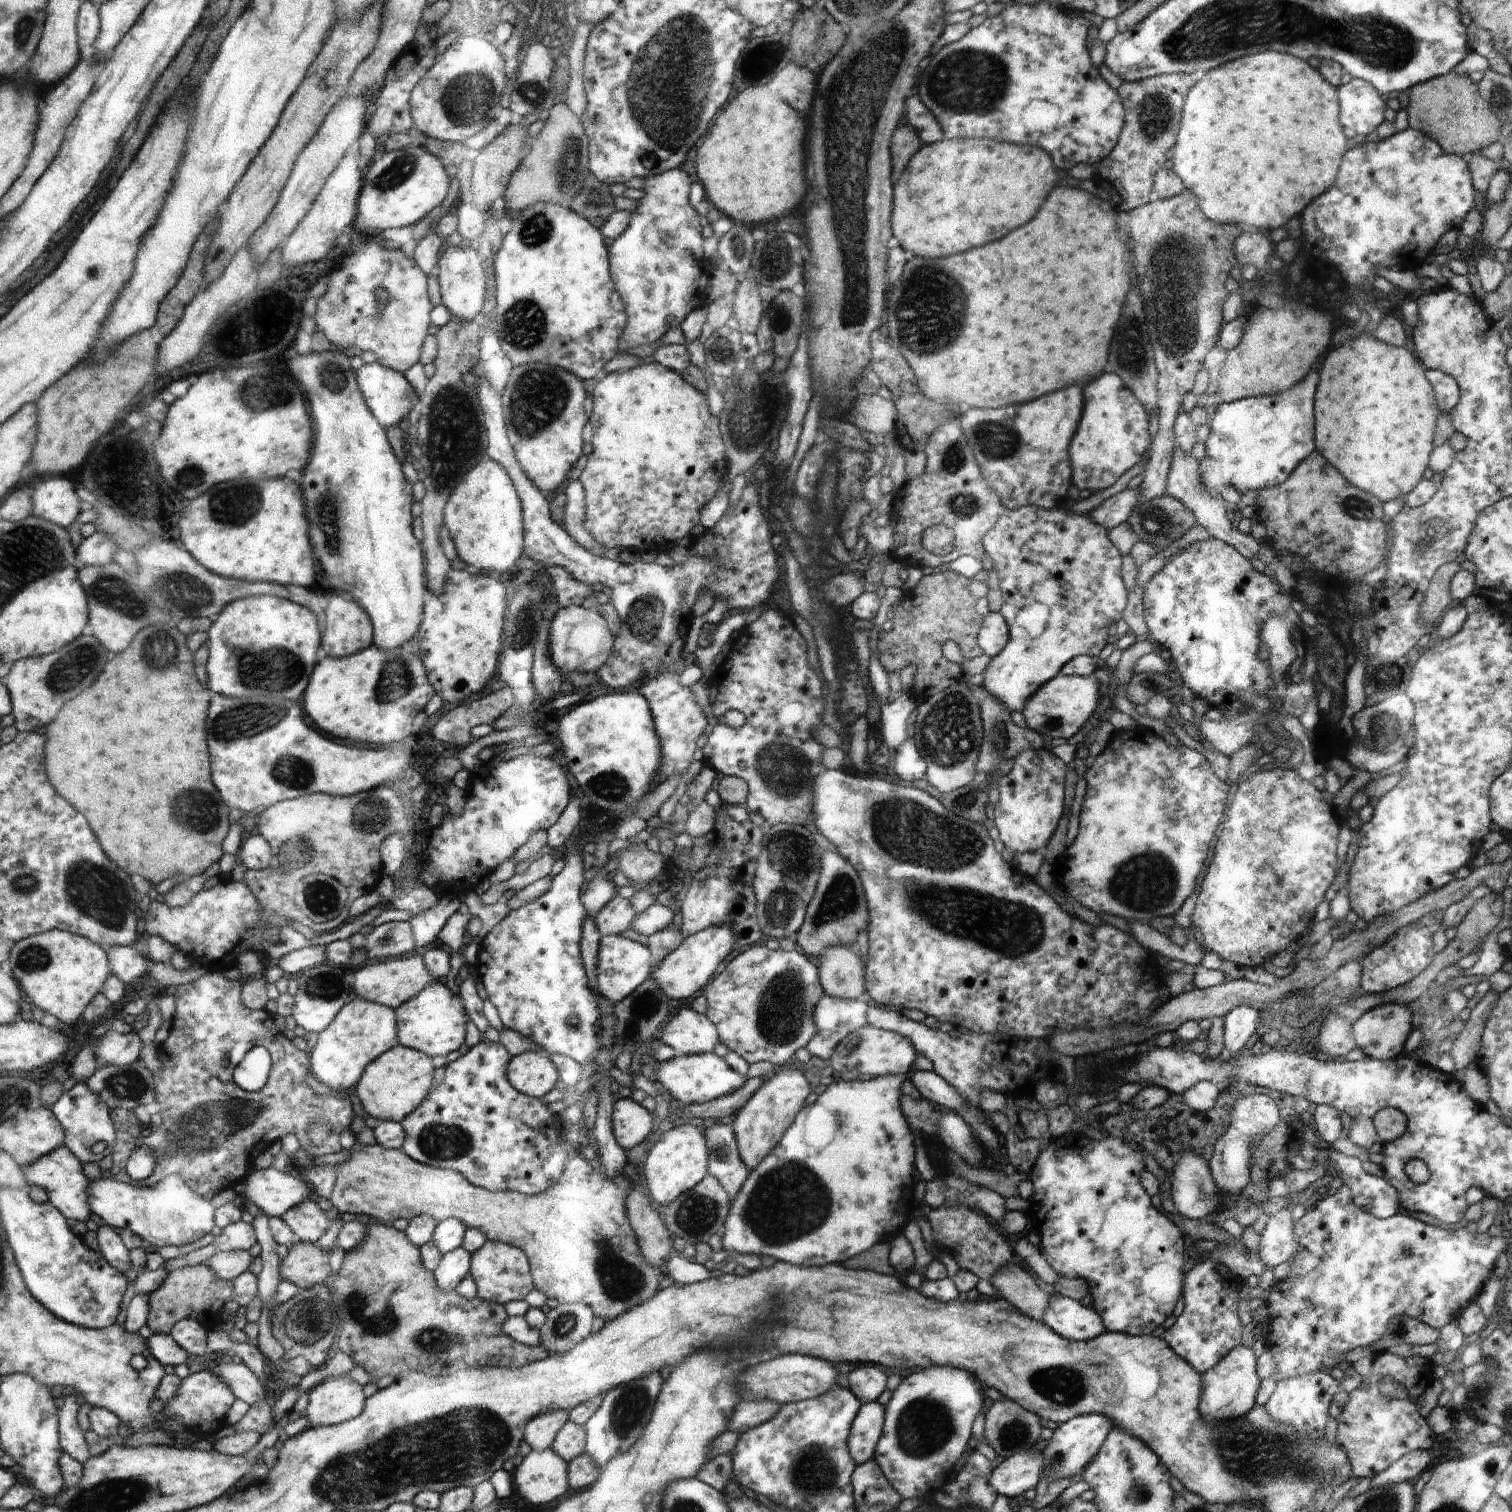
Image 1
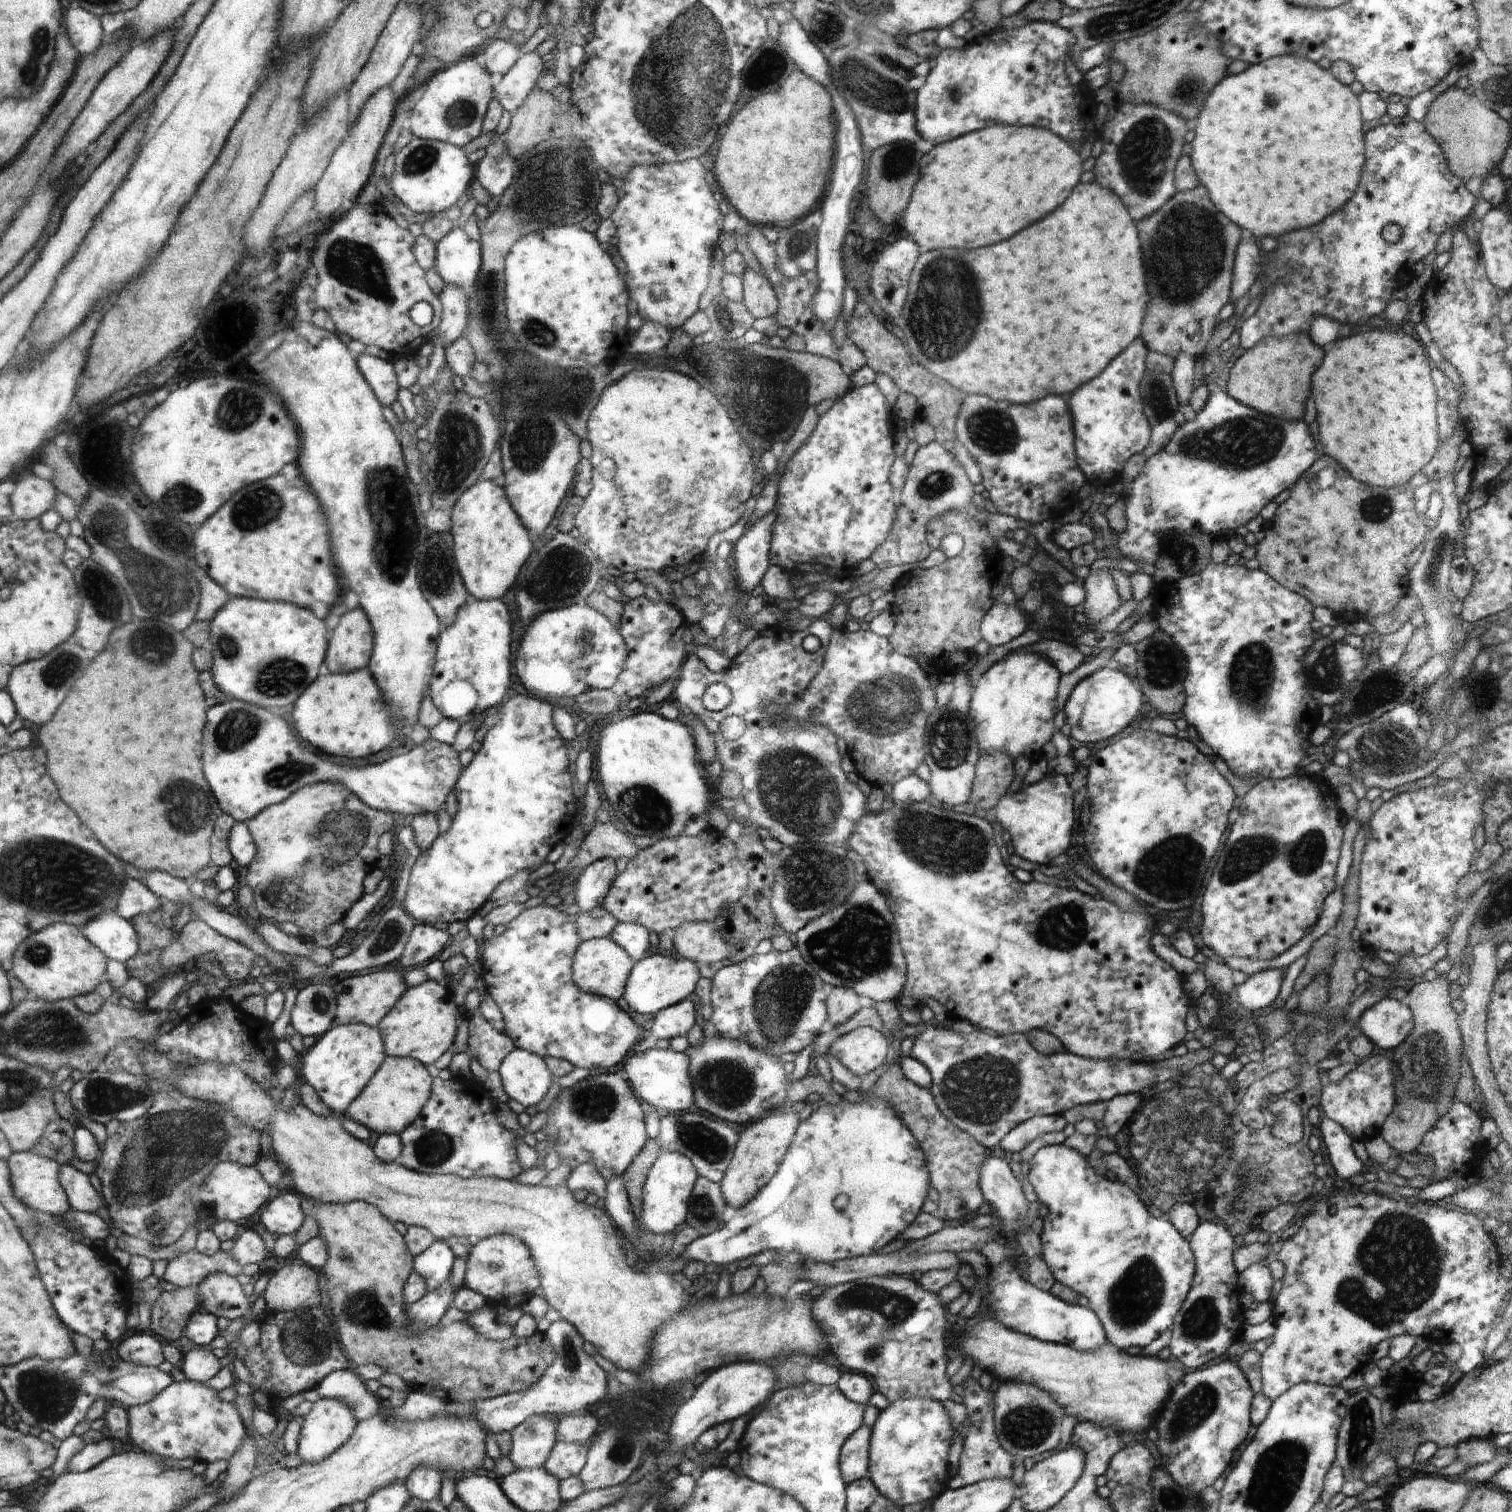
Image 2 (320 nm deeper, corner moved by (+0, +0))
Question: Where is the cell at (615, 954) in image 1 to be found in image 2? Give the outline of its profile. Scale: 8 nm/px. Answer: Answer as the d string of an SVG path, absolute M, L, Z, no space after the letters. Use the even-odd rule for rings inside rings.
M610 937L582 941L573 958L573 980L584 992L617 1001L625 994L628 980L636 966L633 957Z

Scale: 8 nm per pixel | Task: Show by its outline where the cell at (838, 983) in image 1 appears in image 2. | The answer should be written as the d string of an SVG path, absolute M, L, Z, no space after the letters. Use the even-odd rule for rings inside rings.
M832 987L829 996L829 1027L846 1023L861 1010L861 997L848 987Z

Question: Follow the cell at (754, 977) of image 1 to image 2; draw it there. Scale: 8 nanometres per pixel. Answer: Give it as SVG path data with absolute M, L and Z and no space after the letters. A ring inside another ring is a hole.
M795 946L787 951L772 949L765 955L751 955L739 963L722 967L712 978L711 1005L713 1013L710 1021L718 1034L731 1039L742 1039L753 1048L758 1047L769 1055L782 1056L788 1052L797 1052L806 1048L814 1036L820 1033L826 1020L826 994L824 984L811 965Z

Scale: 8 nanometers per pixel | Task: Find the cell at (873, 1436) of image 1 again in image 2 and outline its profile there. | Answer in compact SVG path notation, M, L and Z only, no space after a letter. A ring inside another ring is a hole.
M863 1424L862 1432L858 1432L854 1440L846 1439L846 1448L841 1448L841 1476L846 1476L846 1485L868 1477L869 1444L872 1442L872 1436L872 1429Z

